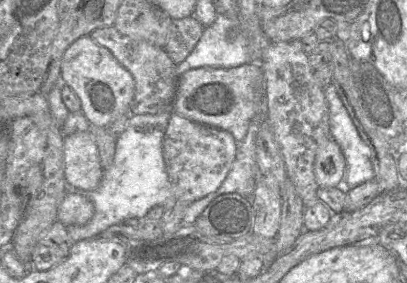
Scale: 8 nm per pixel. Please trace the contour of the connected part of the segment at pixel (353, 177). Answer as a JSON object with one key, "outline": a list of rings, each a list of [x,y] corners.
{"outline":[[[331,82],[323,90],[329,110],[331,137],[340,146],[346,161],[344,180],[338,188],[348,192],[374,179],[370,149],[361,138],[335,85]]]}

